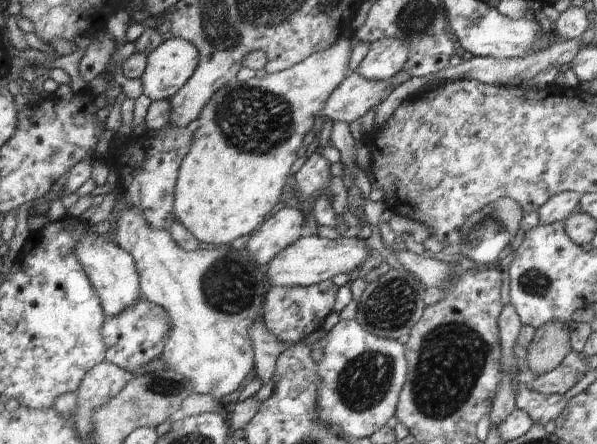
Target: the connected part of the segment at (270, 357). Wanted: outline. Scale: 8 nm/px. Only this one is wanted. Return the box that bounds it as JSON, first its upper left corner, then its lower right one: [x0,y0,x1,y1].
[249,318,295,391]

